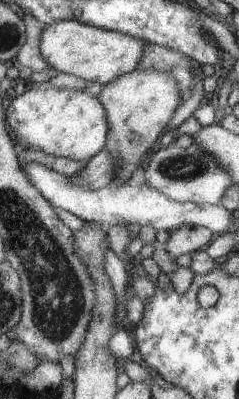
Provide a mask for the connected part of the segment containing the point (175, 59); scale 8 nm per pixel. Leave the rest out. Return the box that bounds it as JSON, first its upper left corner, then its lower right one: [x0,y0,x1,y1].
[138,42,196,101]

